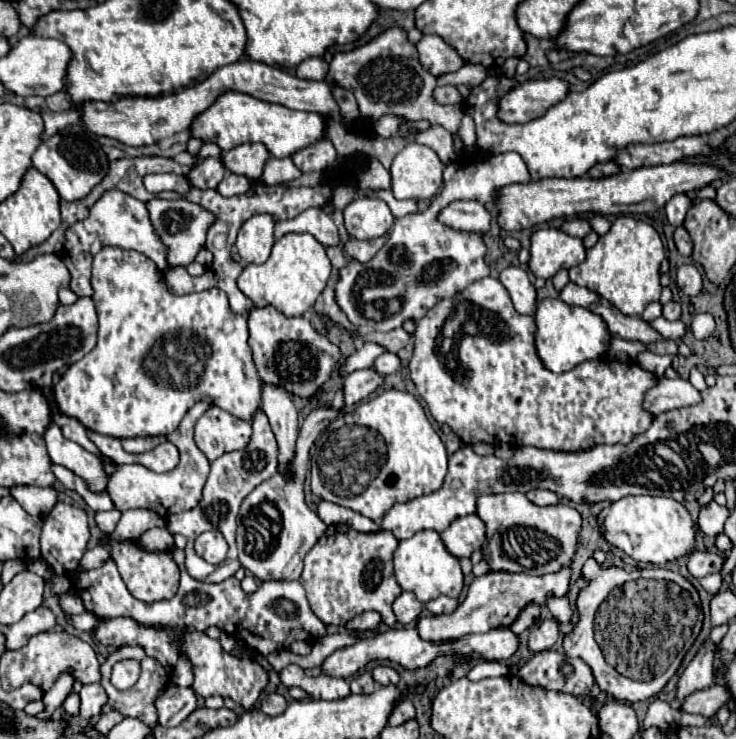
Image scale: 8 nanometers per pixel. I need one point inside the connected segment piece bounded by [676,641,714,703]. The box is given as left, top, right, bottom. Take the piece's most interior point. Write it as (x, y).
(698, 675)

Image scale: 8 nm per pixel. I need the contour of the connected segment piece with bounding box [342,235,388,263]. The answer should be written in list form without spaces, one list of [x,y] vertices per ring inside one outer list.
[[[384,235],[384,237],[378,237],[378,239],[370,239],[370,241],[348,239],[342,249],[344,249],[344,255],[346,255],[348,259],[366,263],[366,261],[370,261],[370,259],[380,251],[380,247],[386,243],[386,239],[388,239],[386,235]]]

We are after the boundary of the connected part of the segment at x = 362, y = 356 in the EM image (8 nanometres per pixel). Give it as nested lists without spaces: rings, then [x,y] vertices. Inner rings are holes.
[[[372,341],[364,343],[362,347],[358,347],[358,351],[354,355],[350,355],[346,361],[344,361],[344,367],[342,367],[342,375],[348,375],[356,369],[368,369],[374,365],[376,357],[382,355],[386,349],[382,349],[382,345],[374,345]]]

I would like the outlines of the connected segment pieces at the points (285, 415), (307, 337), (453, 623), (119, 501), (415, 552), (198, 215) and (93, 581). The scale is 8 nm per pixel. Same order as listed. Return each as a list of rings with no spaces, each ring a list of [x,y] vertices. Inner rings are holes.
[[[262,385],[262,411],[278,441],[278,473],[290,475],[290,461],[294,459],[298,437],[298,411],[292,395],[276,385]]]
[[[272,305],[268,307],[252,307],[250,313],[248,313],[248,331],[250,331],[250,337],[254,341],[258,341],[262,345],[262,351],[264,351],[264,363],[266,363],[266,369],[272,371],[276,377],[300,377],[300,397],[302,399],[308,399],[310,395],[314,395],[332,375],[334,367],[338,365],[340,361],[340,349],[330,343],[324,335],[320,335],[312,323],[304,317],[286,317],[282,313],[278,313]]]
[[[570,567],[552,573],[552,575],[542,575],[542,577],[532,577],[524,573],[504,573],[504,571],[490,571],[482,577],[476,577],[466,593],[466,599],[458,609],[450,615],[430,615],[430,617],[420,617],[416,623],[418,635],[424,641],[446,641],[446,639],[458,639],[468,633],[488,633],[490,629],[500,629],[500,627],[510,627],[512,621],[518,617],[518,613],[532,601],[538,605],[544,605],[546,595],[552,593],[556,597],[566,595],[568,585],[570,585]]]
[[[196,403],[184,415],[178,429],[168,435],[168,439],[178,447],[180,455],[180,461],[172,471],[157,474],[140,464],[118,465],[116,473],[108,481],[108,491],[110,491],[110,497],[112,497],[118,511],[140,509],[140,507],[156,511],[156,507],[162,507],[164,517],[170,517],[174,513],[188,511],[188,509],[198,505],[200,495],[202,495],[202,487],[204,487],[208,471],[210,471],[210,461],[206,459],[206,455],[194,443],[194,425],[208,407],[210,407],[208,403]]]
[[[418,531],[414,537],[400,541],[394,553],[394,575],[404,591],[412,591],[422,603],[428,603],[440,595],[458,597],[464,587],[464,575],[460,559],[454,557],[442,543],[436,531]]]
[[[152,199],[146,203],[146,207],[150,213],[150,221],[154,225],[154,233],[158,233],[158,237],[162,237],[162,243],[166,245],[166,261],[170,261],[170,267],[178,267],[178,265],[186,267],[188,263],[192,263],[198,251],[206,243],[206,231],[212,225],[214,215],[186,199],[178,199],[178,201]]]
[[[174,547],[174,561],[178,561],[180,583],[178,593],[166,601],[146,603],[134,599],[128,593],[126,583],[118,573],[118,567],[110,559],[98,569],[78,567],[74,577],[74,589],[78,597],[82,597],[86,611],[96,613],[98,617],[130,617],[142,625],[150,625],[156,629],[160,627],[168,631],[204,631],[206,627],[216,625],[220,631],[234,635],[236,639],[244,639],[254,651],[262,655],[288,649],[294,641],[300,639],[314,643],[326,635],[324,623],[312,613],[300,581],[266,581],[258,587],[256,593],[246,595],[236,577],[228,577],[222,583],[202,583],[192,579],[184,569],[184,551],[178,547]]]

